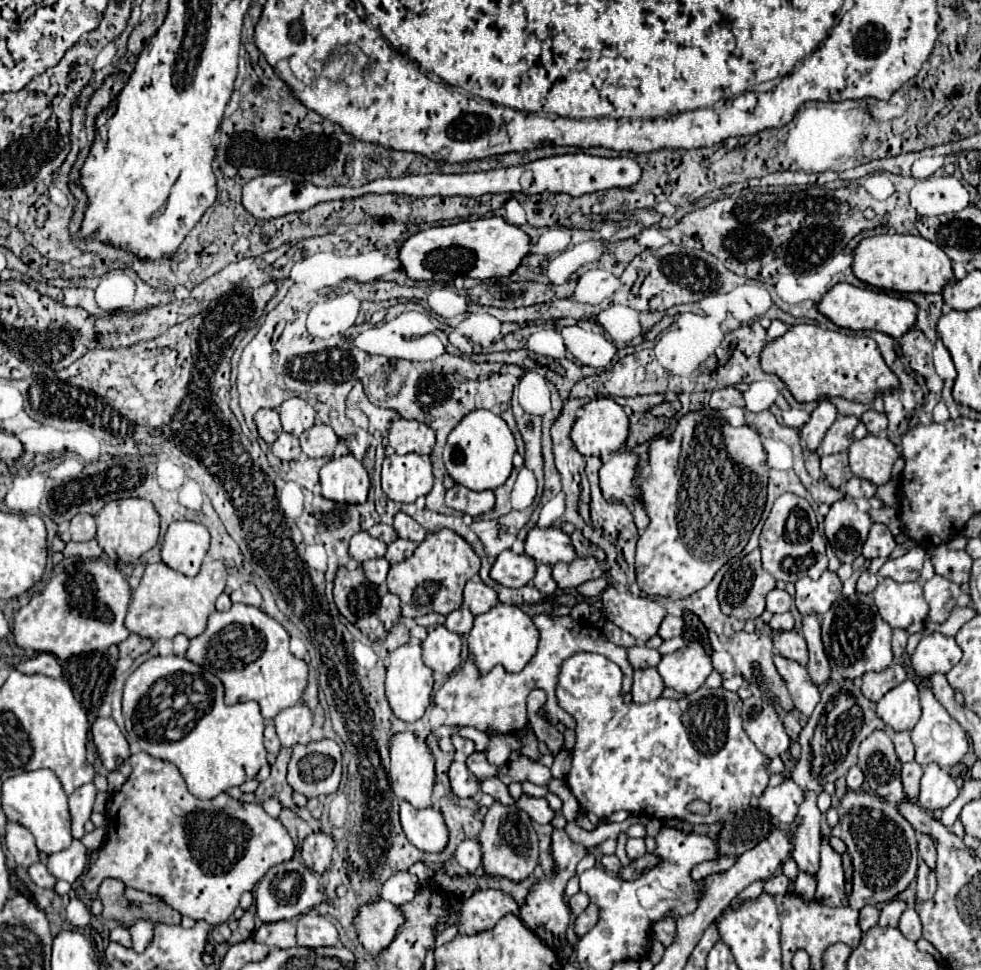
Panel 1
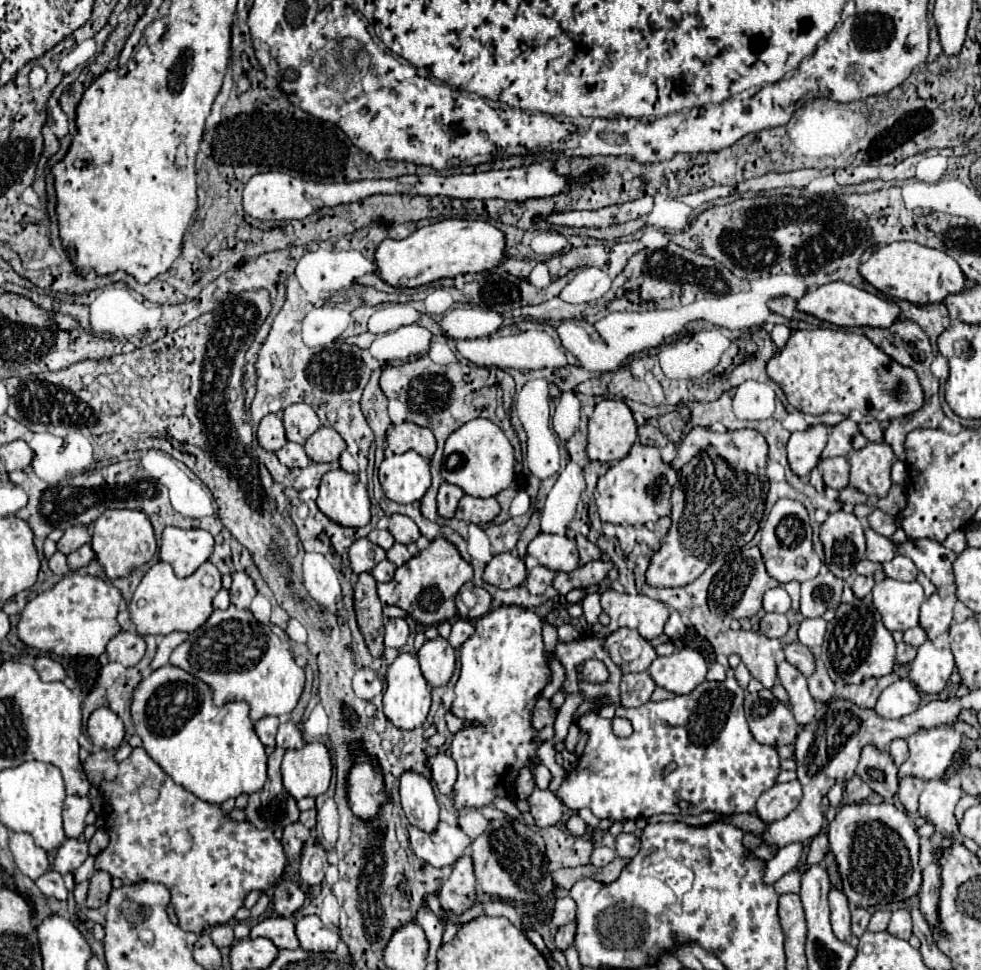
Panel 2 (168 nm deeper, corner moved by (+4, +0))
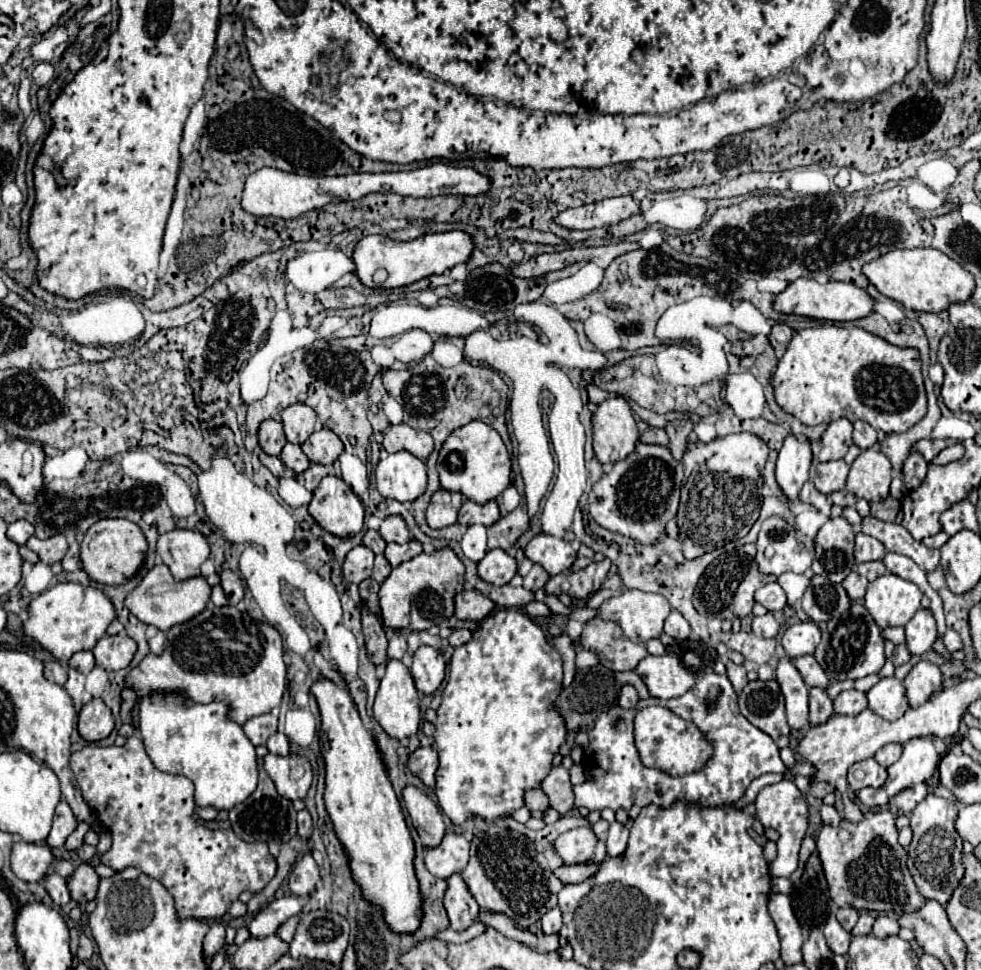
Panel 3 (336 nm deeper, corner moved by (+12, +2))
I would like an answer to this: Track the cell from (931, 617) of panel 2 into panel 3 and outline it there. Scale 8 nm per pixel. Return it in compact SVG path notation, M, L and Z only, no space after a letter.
M918 609L906 623L906 645L912 655L924 655L930 651L936 639L936 619L930 609Z

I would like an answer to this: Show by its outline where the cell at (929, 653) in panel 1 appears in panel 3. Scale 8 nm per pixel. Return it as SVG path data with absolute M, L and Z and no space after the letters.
M920 659L904 679L906 697L910 707L918 707L932 695L942 691L942 671L940 665Z

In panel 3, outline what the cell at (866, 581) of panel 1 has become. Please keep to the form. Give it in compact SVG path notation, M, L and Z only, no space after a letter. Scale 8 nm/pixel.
M852 571L852 573L844 579L842 585L844 585L844 589L846 589L846 593L848 593L848 597L850 597L852 601L860 601L860 599L864 599L868 579L862 577L862 575L858 575L856 571Z

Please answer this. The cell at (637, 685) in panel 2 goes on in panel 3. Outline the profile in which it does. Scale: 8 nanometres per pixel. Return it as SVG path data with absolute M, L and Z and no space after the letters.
M624 685L620 691L620 697L618 697L618 705L622 709L632 709L636 703L638 703L638 693L636 693L634 685Z

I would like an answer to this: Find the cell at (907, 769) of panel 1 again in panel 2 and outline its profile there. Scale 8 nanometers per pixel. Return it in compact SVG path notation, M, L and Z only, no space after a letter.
M914 777L900 779L898 797L900 797L900 803L904 805L904 809L908 813L916 813L918 811L918 797L920 797L922 789L924 789L924 781L922 779L914 779Z

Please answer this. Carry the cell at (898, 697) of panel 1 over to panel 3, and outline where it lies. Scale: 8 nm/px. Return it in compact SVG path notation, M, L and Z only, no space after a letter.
M896 677L880 679L866 695L868 707L886 721L896 721L910 707L904 683Z

